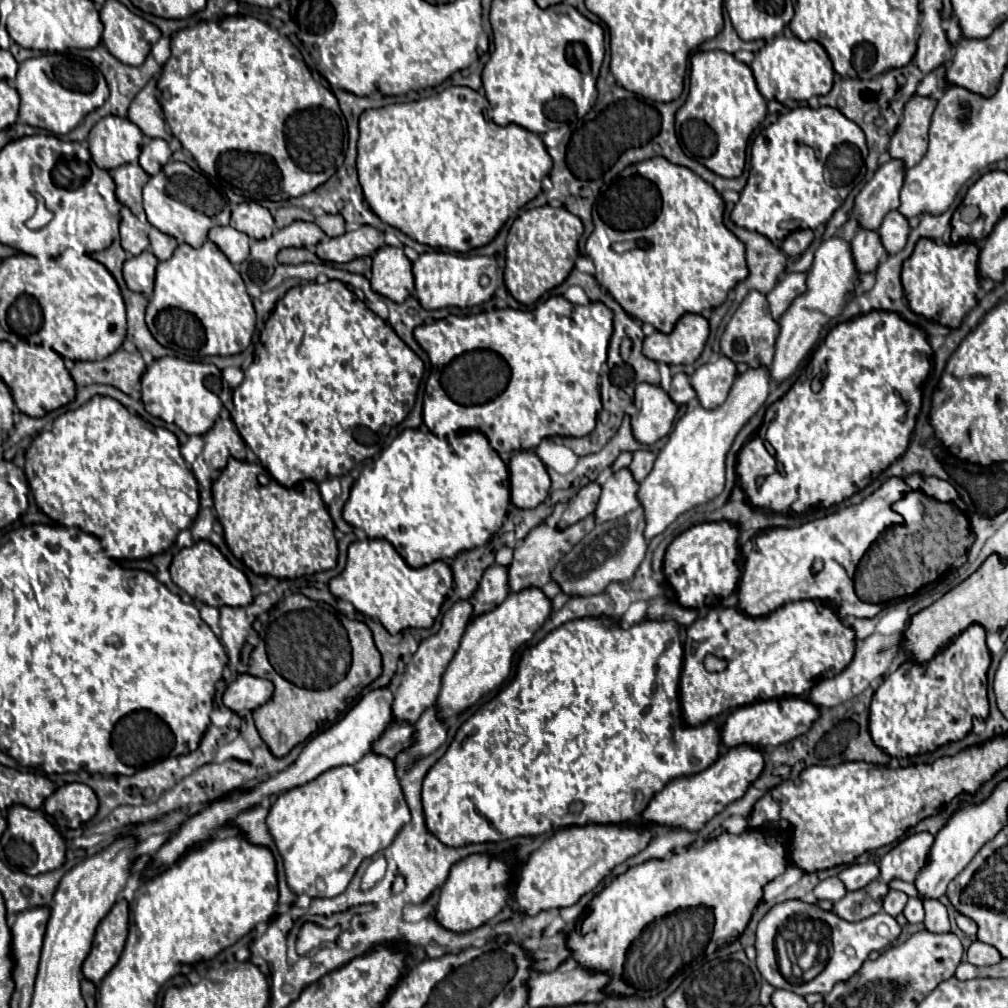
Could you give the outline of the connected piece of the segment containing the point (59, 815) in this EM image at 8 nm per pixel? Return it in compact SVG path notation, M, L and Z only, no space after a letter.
M64 784L44 802L44 812L58 826L80 828L98 812L98 798L86 784Z

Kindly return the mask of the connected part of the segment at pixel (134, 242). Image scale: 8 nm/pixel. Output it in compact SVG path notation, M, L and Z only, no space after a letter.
M128 208L120 210L119 233L122 248L126 250L128 256L138 256L148 248L146 226Z

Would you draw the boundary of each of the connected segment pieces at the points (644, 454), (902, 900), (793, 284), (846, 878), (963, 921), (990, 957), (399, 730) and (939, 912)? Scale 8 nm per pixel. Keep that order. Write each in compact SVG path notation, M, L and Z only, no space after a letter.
M638 450L638 452L632 456L632 462L630 462L628 470L632 472L632 478L634 478L636 482L642 482L642 480L650 474L650 470L652 470L652 466L654 466L654 458L656 458L656 454L650 452L650 450Z
M890 890L888 896L884 898L884 912L888 912L890 916L898 916L904 910L906 902L908 902L908 896L904 892Z
M792 272L782 282L778 282L776 288L766 296L770 304L770 314L774 320L778 320L788 310L788 306L792 304L796 296L804 294L804 278L806 274Z
M866 862L866 864L852 864L852 868L844 868L838 878L842 880L842 884L846 886L846 890L860 890L864 886L868 886L870 882L880 878L880 870L874 862Z
M958 914L956 916L956 924L958 924L958 928L964 932L964 934L968 934L972 940L976 940L976 932L978 932L978 926L970 920L970 918L964 918L962 914Z
M972 942L970 948L966 950L966 958L970 964L974 966L990 966L990 964L996 964L1000 962L1000 954L996 954L996 948L984 944L984 942Z
M396 726L396 730L386 730L382 736L372 744L372 752L386 758L396 758L404 746L408 746L412 736L412 726Z
M936 900L936 902L924 902L924 910L926 910L924 926L926 926L928 932L932 932L932 934L950 932L948 912L946 912L946 906L940 900Z

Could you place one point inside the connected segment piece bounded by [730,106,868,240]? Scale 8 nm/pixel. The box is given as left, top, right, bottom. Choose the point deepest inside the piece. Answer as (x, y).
(787, 193)

